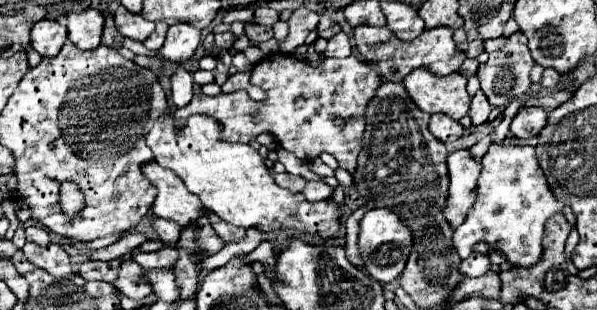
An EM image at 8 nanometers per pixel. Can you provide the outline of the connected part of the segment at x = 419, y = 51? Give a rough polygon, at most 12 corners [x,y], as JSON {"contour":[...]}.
{"contour":[[358,26],[354,42],[382,80],[416,68],[436,76],[460,70],[452,30],[424,30],[412,42]]}

